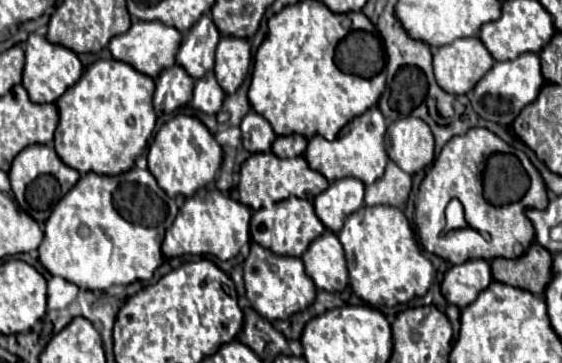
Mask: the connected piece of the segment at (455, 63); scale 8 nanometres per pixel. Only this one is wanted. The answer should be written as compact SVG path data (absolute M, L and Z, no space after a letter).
M478 37L456 39L434 51L434 77L450 95L468 93L494 65Z

